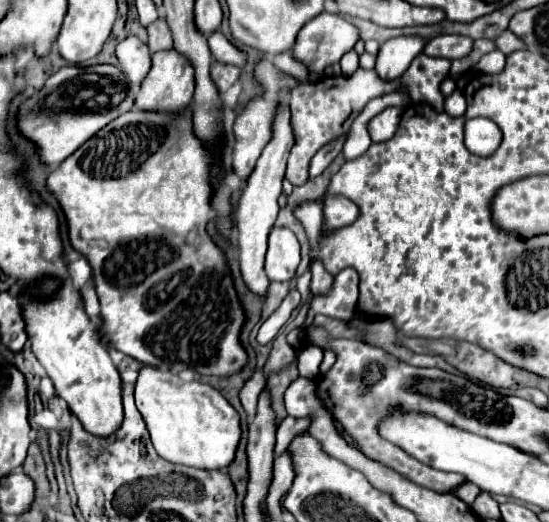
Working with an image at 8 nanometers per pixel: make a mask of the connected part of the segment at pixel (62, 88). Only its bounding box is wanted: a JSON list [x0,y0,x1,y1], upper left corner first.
[18,65,134,165]

